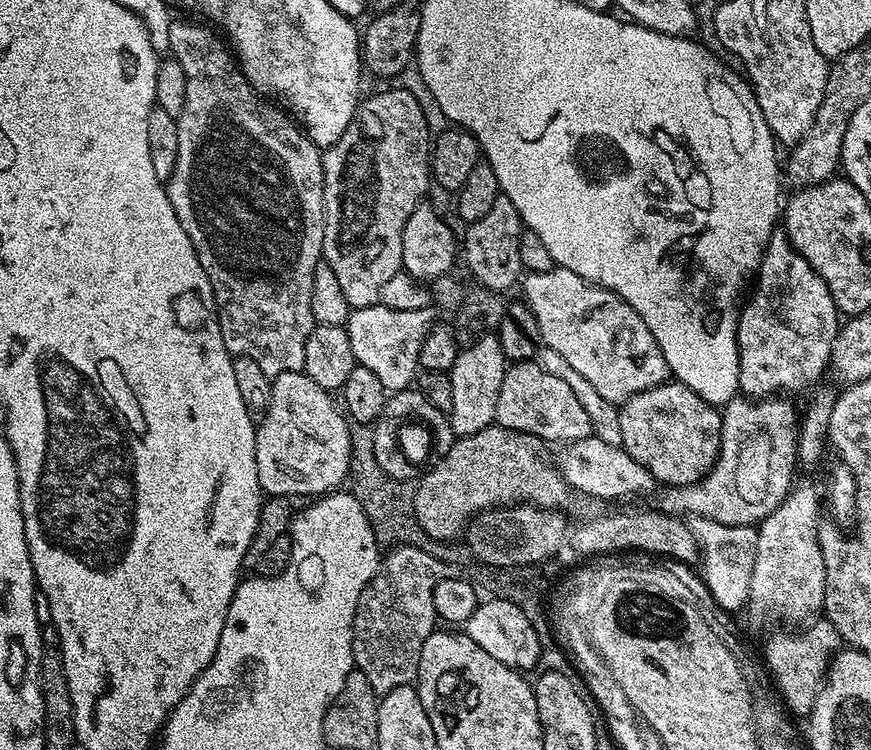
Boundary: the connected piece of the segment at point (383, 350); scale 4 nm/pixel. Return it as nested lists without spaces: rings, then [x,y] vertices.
[[[379,303],[365,308],[353,308],[348,313],[348,337],[359,367],[371,370],[391,394],[413,387],[420,368],[422,342],[434,327],[431,307],[414,310],[394,310]]]

